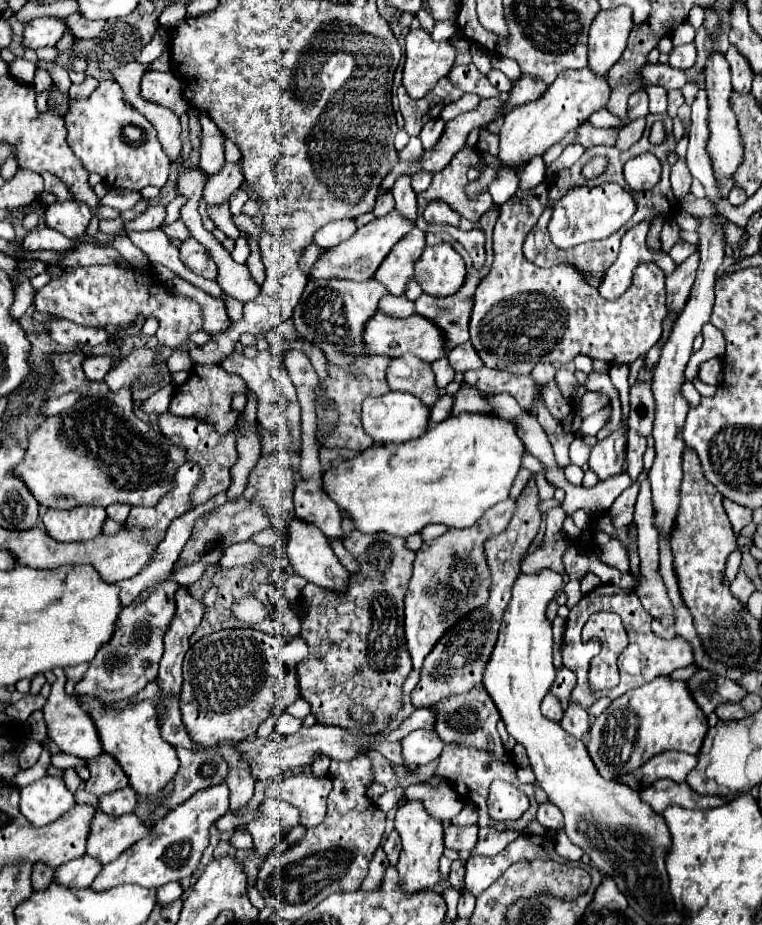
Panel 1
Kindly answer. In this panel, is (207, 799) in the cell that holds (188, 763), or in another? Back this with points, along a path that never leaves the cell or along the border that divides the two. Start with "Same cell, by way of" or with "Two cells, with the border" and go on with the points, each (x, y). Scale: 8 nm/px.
Two cells, with the border (159, 820), (165, 817), (173, 808), (192, 798), (197, 792), (217, 786), (217, 784), (226, 783)

